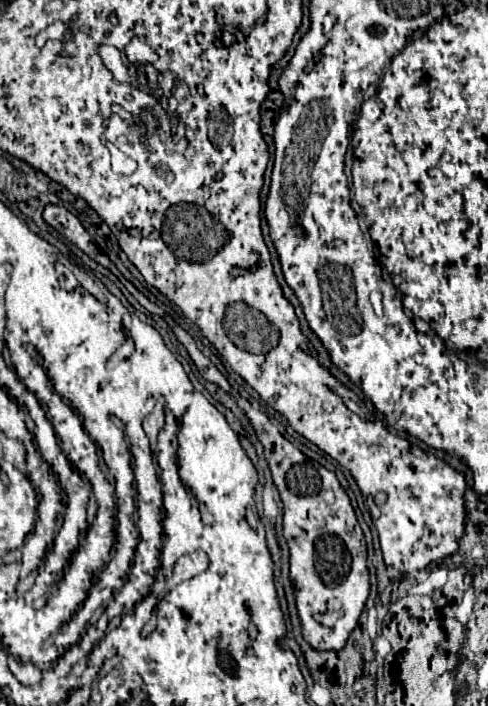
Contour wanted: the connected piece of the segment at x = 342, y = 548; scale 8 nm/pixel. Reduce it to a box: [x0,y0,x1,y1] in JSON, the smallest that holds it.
[171,317,369,650]

